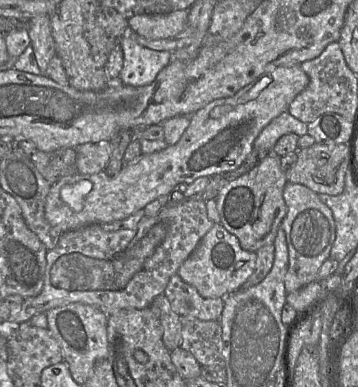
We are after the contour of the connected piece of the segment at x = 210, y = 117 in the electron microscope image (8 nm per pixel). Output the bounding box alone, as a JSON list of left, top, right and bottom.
[46,65,309,233]

